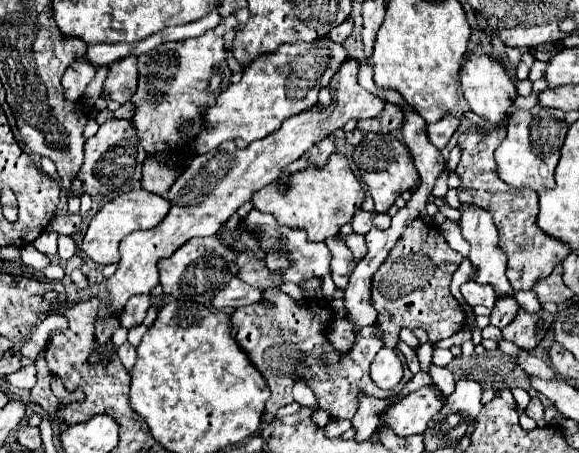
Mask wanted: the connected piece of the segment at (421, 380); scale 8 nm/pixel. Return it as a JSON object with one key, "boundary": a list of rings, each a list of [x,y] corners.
{"boundary":[[[419,371],[417,374],[413,376],[412,379],[410,379],[405,386],[402,388],[400,393],[397,395],[398,399],[402,399],[409,393],[416,391],[417,389],[420,389],[424,386],[429,386],[433,384],[431,377],[428,373]]]}

